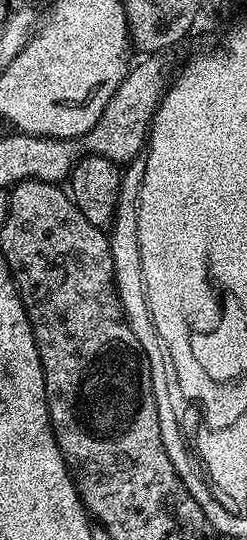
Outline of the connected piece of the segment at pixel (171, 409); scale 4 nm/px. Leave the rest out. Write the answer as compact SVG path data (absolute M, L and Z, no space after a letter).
M142 159L129 161L124 165L121 173L121 189L119 190L119 202L117 203L117 217L113 220L113 227L108 229L109 245L111 246L111 262L115 274L115 286L117 297L123 306L125 320L131 326L131 334L139 338L139 346L149 363L151 370L151 386L155 394L155 406L159 410L159 434L163 438L163 450L167 450L167 458L171 458L171 466L182 480L184 476L197 476L188 461L188 442L183 440L181 429L183 417L177 412L177 403L173 400L173 391L170 383L174 369L169 368L170 353L161 341L159 330L151 318L151 310L147 306L143 274L141 273L141 259L139 258L139 238L137 237L137 213L139 201L143 196L145 182L145 163Z

